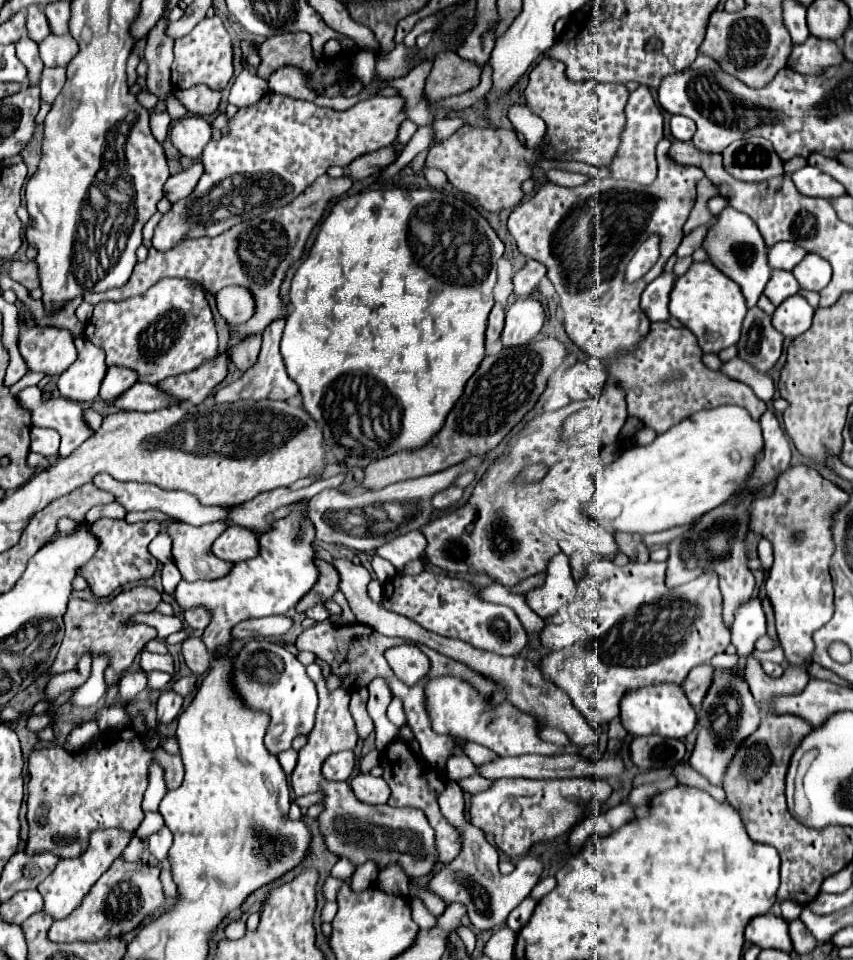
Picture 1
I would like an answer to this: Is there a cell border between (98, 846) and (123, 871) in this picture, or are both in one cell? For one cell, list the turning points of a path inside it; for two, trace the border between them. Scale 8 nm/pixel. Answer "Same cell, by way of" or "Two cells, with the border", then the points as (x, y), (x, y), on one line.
Two cells, with the border (80, 905), (83, 902), (84, 896), (92, 889), (92, 886), (95, 886), (95, 883), (103, 877), (104, 872), (107, 872), (110, 866), (121, 857)

